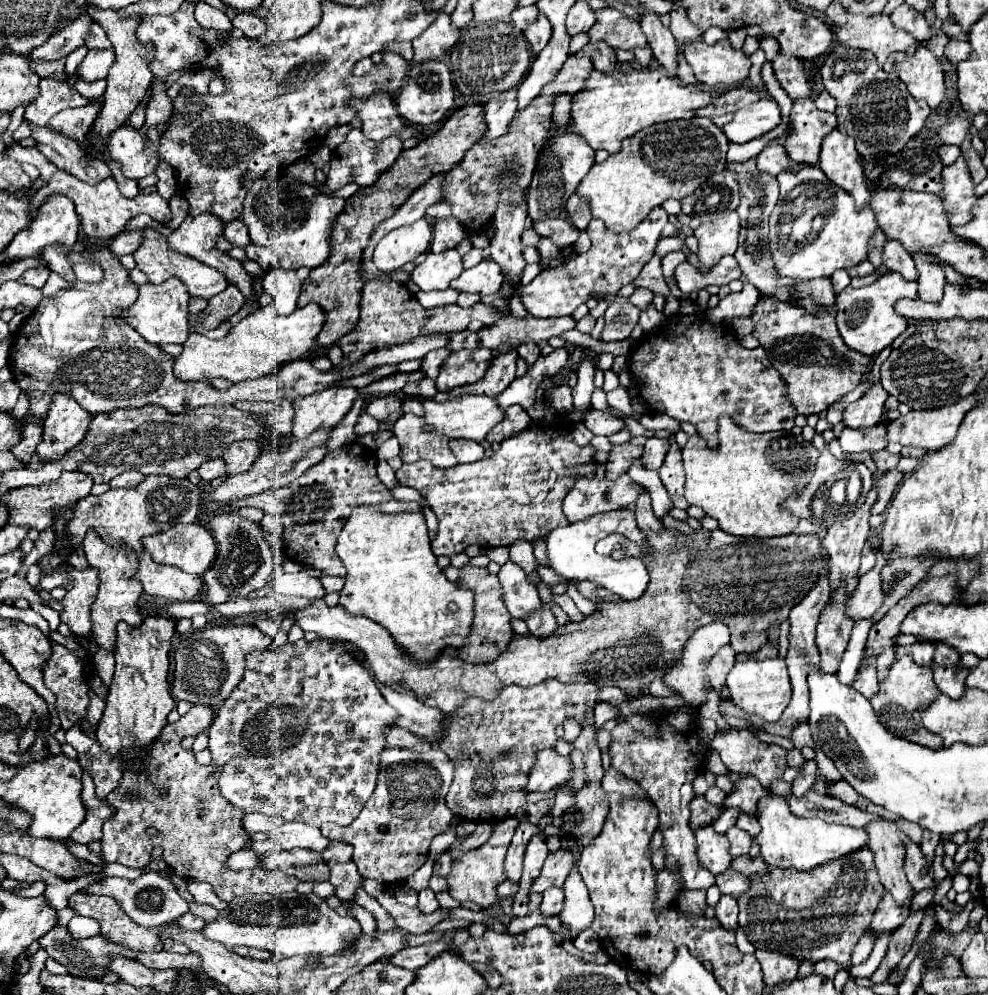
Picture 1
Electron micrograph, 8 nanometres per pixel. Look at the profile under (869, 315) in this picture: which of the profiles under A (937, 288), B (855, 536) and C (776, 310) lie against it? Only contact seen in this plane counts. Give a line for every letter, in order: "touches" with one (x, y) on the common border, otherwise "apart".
A: touches (917, 289)
B: apart
C: touches (844, 340)

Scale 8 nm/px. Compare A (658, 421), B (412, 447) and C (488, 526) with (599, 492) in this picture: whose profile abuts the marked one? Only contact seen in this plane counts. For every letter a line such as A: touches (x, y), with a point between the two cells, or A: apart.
A: apart
B: apart
C: touches (568, 492)

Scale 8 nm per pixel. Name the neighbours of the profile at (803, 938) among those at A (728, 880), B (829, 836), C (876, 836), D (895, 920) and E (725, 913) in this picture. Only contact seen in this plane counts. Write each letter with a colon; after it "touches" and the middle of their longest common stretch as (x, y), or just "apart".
A: touches (747, 889)
B: touches (819, 865)
C: touches (876, 868)
D: touches (875, 909)
E: touches (738, 911)

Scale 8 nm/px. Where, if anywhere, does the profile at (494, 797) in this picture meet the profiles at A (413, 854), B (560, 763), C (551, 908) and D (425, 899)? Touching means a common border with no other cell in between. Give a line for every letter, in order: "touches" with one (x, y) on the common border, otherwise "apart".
A: touches (451, 781)
B: touches (534, 766)
C: apart
D: apart

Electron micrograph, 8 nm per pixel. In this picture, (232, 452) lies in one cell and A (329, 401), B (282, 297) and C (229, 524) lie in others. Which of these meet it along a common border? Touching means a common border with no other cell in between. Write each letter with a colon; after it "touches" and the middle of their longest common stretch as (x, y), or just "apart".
A: apart
B: apart
C: apart

